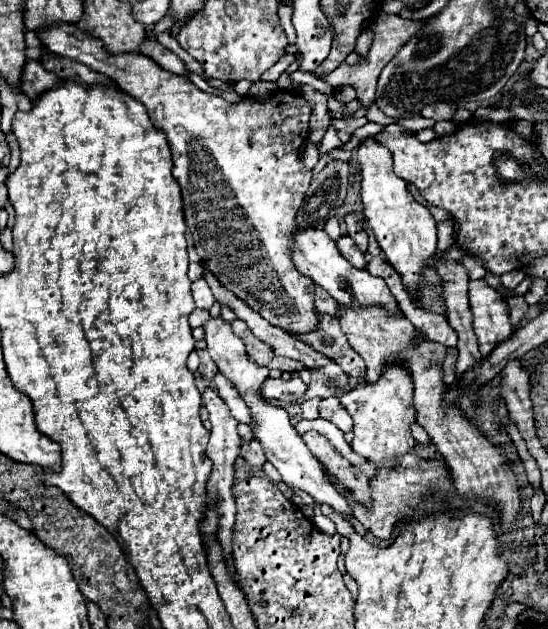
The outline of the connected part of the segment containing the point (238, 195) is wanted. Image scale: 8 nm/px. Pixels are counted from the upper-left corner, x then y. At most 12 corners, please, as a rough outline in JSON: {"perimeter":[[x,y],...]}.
{"perimeter":[[75,24],[39,32],[167,136],[203,264],[317,330],[293,268],[311,106],[231,104]]}

